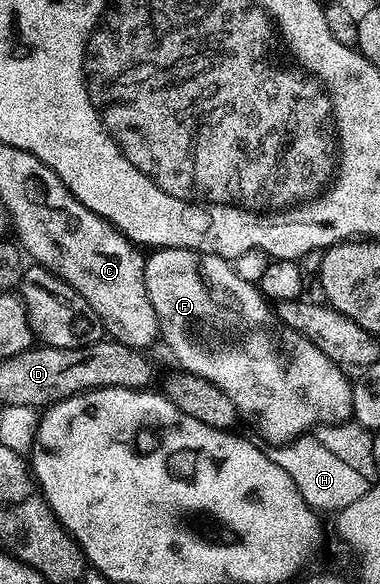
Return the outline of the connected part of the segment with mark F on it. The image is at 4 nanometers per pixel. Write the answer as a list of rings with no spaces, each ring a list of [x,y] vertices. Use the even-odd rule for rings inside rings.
[[[157,248],[150,255],[143,262],[143,277],[149,302],[153,302],[157,314],[162,343],[167,343],[182,371],[213,382],[227,394],[236,413],[242,419],[244,416],[271,446],[289,444],[319,425],[346,424],[352,419],[353,384],[347,381],[346,371],[321,354],[307,336],[285,326],[258,287],[231,269],[232,261],[188,248]]]

